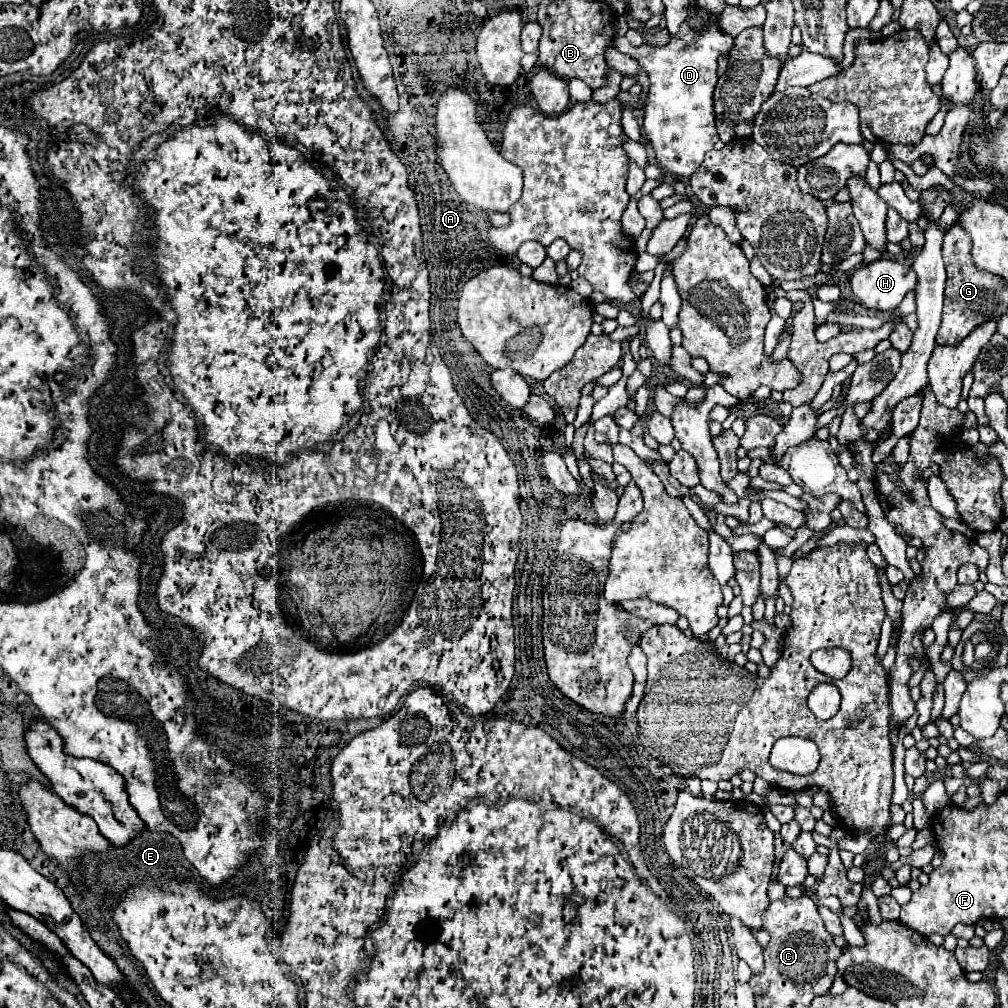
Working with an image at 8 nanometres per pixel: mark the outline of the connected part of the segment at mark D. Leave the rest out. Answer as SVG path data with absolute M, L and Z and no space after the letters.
M699 10L699 14L705 20L701 34L695 34L687 24L683 24L679 38L671 38L671 42L663 48L653 48L647 44L635 48L627 38L617 38L613 42L619 52L635 58L649 74L649 96L645 104L643 130L655 148L659 166L681 180L687 180L697 170L697 166L701 166L705 152L711 150L719 140L713 110L717 58L721 54L729 54L729 48L735 40L733 36L719 30L717 16L705 10Z

